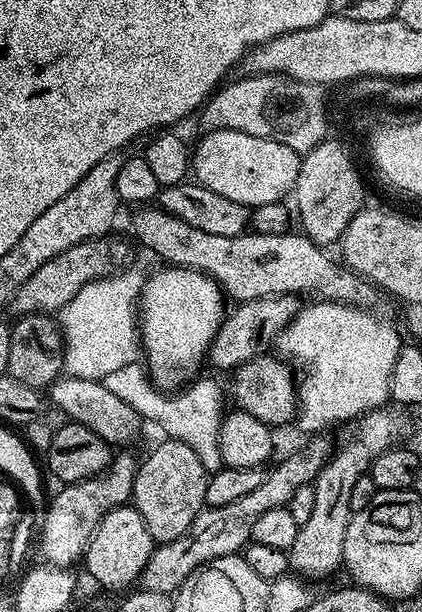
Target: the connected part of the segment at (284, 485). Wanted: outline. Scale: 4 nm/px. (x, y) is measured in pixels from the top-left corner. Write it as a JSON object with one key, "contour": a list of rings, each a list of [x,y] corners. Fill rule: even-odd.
{"contour":[[[315,435],[299,454],[291,453],[272,473],[263,478],[261,487],[249,491],[237,499],[237,503],[225,503],[225,507],[204,507],[192,525],[183,535],[171,542],[156,544],[149,555],[149,563],[143,569],[142,588],[158,593],[174,594],[185,583],[185,579],[195,569],[204,568],[208,563],[218,562],[225,557],[242,554],[251,541],[253,523],[257,523],[257,515],[265,515],[265,511],[284,508],[297,492],[297,487],[309,485],[321,471],[321,467],[331,458],[333,444],[327,435]]]}

